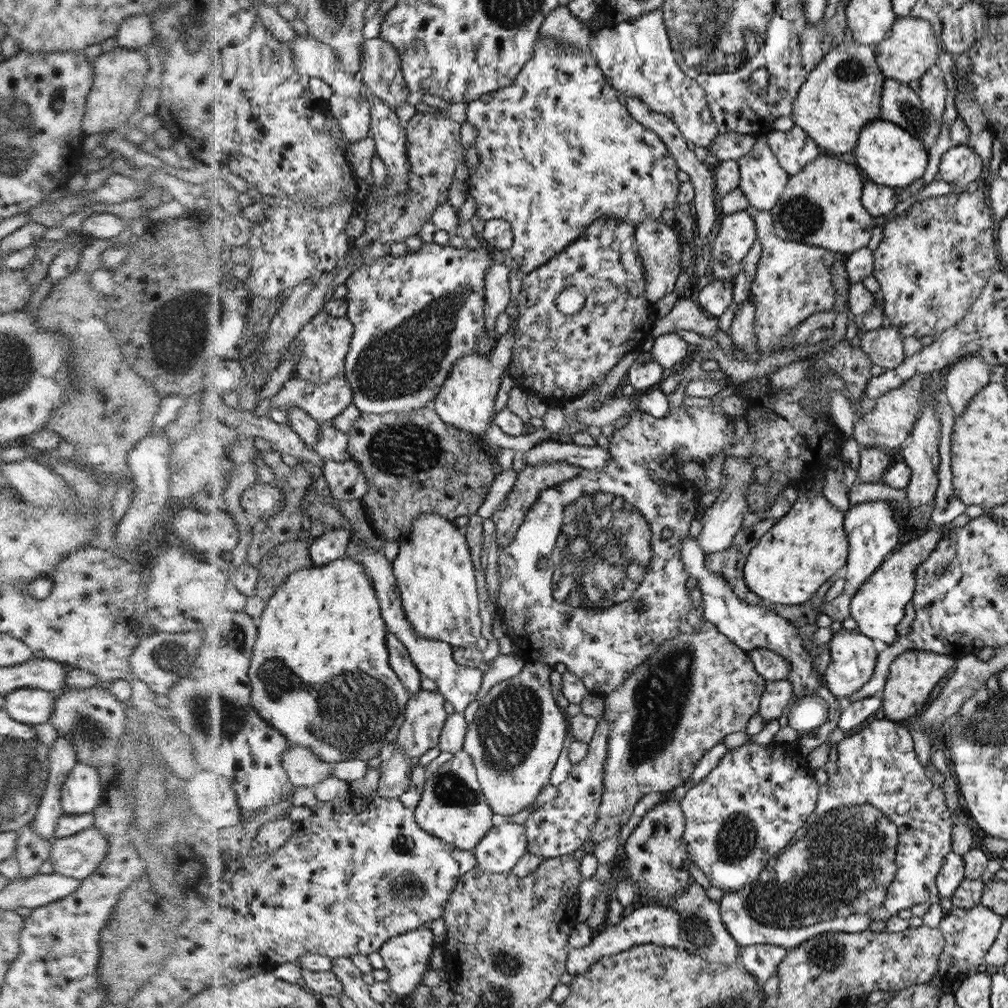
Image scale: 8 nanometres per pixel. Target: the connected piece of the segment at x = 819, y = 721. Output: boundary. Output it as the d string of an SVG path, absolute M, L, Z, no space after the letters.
M817 696L799 699L790 708L788 726L800 734L818 729L830 718L830 702L820 700Z

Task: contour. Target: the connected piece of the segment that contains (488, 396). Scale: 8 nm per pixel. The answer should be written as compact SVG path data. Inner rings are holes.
M509 330L504 336L499 336L497 345L488 357L483 357L476 351L459 359L453 374L446 381L445 388L433 403L434 408L448 424L453 424L458 427L458 430L476 436L483 436L490 428L490 423L496 416L493 410L496 394L500 388L500 377L507 369L514 352L514 338L511 332L513 331Z

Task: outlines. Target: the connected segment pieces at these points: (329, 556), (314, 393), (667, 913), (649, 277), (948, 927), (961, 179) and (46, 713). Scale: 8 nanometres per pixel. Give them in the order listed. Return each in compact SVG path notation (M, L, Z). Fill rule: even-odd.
M352 528L328 529L326 533L312 539L311 555L316 566L322 567L347 556L351 543Z
M337 376L325 384L314 384L307 380L291 378L281 391L272 397L271 407L288 410L293 406L303 408L323 425L331 425L347 408L355 404L355 392L346 376Z
M646 904L628 915L623 915L616 925L606 923L595 932L590 943L581 949L573 949L566 960L566 972L572 976L585 973L588 967L606 956L619 954L619 952L641 944L655 944L660 946L680 947L681 916L674 909L655 904Z
M645 220L636 228L636 244L638 244L639 257L642 268L646 274L646 292L650 302L656 302L674 290L678 276L682 270L679 250L680 240L672 227L656 220Z
M978 904L969 909L952 907L941 920L939 929L945 937L945 950L941 956L941 965L938 966L936 974L927 982L928 986L941 988L942 982L953 978L961 972L972 974L984 967L986 954L997 940L1001 930L1002 921L1006 916L999 915L990 910L990 907Z
M968 144L954 145L941 156L939 173L942 180L952 184L956 194L965 193L964 189L978 178L982 172L982 158Z
M20 688L6 696L3 709L17 722L37 725L50 722L54 711L55 693L34 689Z

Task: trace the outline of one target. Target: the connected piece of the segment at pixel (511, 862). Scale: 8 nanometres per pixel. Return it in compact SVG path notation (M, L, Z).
M506 822L490 829L473 851L483 871L508 873L528 852L528 846L525 826Z

